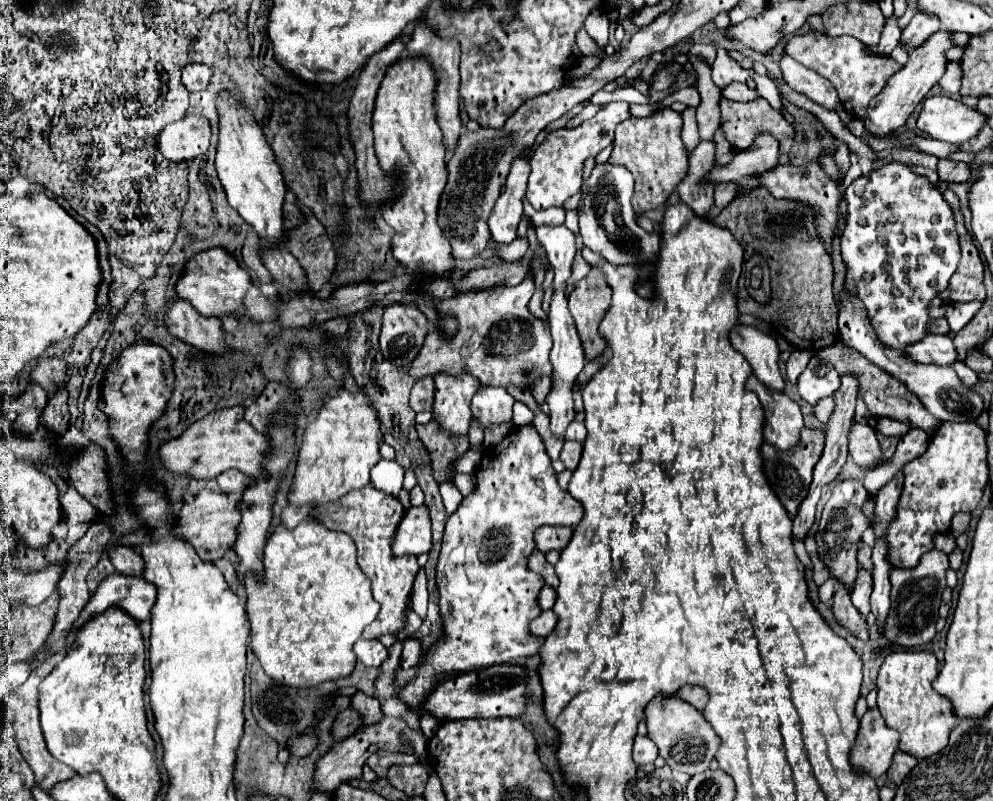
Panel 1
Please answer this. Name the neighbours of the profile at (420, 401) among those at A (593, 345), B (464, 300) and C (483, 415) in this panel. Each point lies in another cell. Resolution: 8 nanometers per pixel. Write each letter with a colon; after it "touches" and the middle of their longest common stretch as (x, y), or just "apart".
A: apart
B: touches (423, 377)
C: apart

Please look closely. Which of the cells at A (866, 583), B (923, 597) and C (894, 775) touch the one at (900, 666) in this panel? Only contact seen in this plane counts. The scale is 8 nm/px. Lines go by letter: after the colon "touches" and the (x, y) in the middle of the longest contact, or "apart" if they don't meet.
A: apart
B: touches (913, 648)
C: touches (908, 753)

